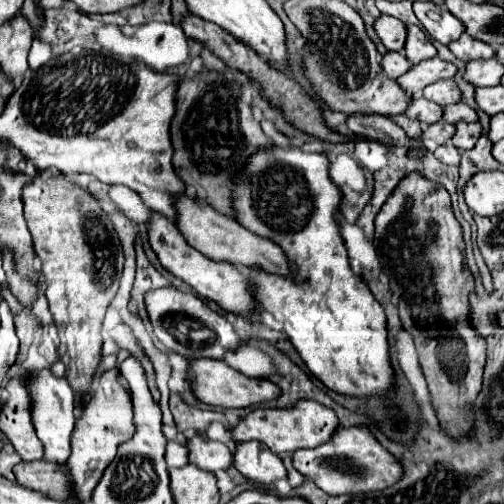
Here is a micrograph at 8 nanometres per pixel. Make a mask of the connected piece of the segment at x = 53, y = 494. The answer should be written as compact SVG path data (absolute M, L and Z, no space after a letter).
M45 460L19 462L13 468L13 474L15 474L19 486L41 492L49 498L67 500L71 496L69 474L67 474L65 466L51 464L51 462L45 462Z

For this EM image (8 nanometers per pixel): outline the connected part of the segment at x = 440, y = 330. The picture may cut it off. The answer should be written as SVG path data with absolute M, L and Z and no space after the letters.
M409 174L401 180L401 184L393 190L393 196L387 198L385 206L375 218L375 236L373 244L381 262L381 270L389 278L391 292L399 298L399 318L407 332L413 334L419 364L423 368L429 392L433 396L433 406L441 420L441 426L449 434L467 434L471 430L471 402L481 390L483 380L483 366L485 366L485 338L481 338L469 320L469 296L473 290L473 276L471 272L463 272L463 232L459 222L451 210L449 192L419 176Z

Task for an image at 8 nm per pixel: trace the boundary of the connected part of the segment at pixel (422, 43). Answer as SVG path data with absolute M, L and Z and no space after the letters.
M407 24L407 40L405 40L405 56L411 64L419 64L421 60L437 56L435 46L427 38L423 30L419 30L415 24Z

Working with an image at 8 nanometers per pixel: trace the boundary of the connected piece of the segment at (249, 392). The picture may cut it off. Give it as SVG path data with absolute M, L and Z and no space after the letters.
M195 358L189 360L189 366L193 370L193 396L207 404L207 406L221 406L221 408L249 408L253 404L259 404L263 400L271 400L279 394L279 388L261 378L251 378L245 376L231 366L227 366L223 360L209 360L209 358Z

